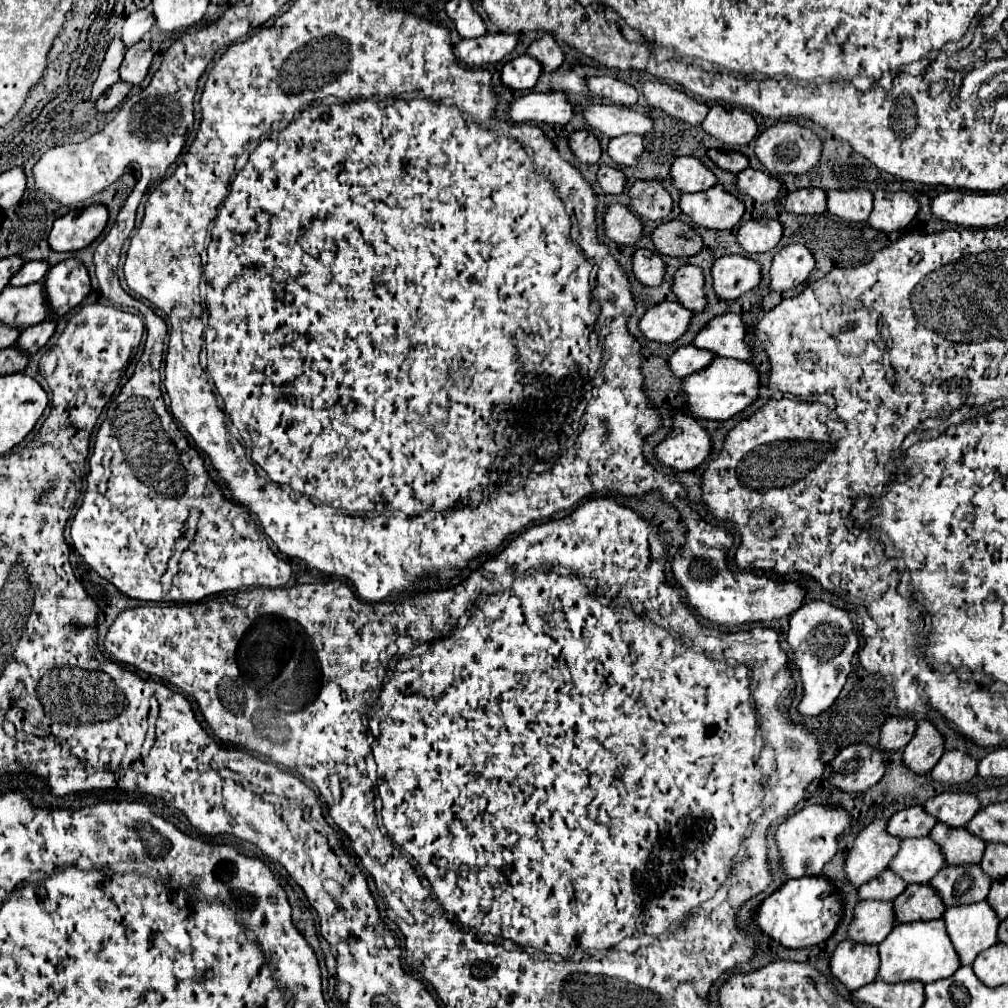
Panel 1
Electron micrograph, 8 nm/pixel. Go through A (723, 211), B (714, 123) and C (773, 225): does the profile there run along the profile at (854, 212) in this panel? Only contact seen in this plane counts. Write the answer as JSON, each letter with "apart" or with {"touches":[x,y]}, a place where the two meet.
{"A":"apart","B":"apart","C":"apart"}

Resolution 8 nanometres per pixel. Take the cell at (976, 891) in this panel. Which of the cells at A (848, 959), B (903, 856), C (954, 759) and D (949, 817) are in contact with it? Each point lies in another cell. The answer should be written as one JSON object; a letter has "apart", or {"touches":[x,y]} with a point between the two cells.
{"A":"apart","B":{"touches":[936,874]},"C":"apart","D":"apart"}

